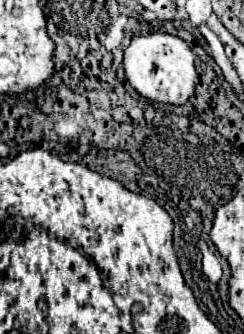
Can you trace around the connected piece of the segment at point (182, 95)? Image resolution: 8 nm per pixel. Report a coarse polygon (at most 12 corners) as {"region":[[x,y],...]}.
{"region":[[174,35],[134,37],[128,83],[146,99],[194,95],[192,49]]}

